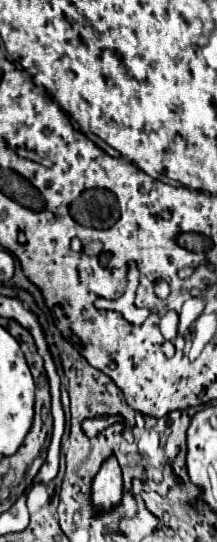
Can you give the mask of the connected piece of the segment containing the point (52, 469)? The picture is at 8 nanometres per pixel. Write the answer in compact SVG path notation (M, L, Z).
M53 418L53 431L50 439L50 446L47 449L47 458L40 467L38 475L36 475L36 483L50 483L56 475L58 475L59 464L60 464L60 450L61 450L61 441L62 433L64 433L64 421L56 421Z

